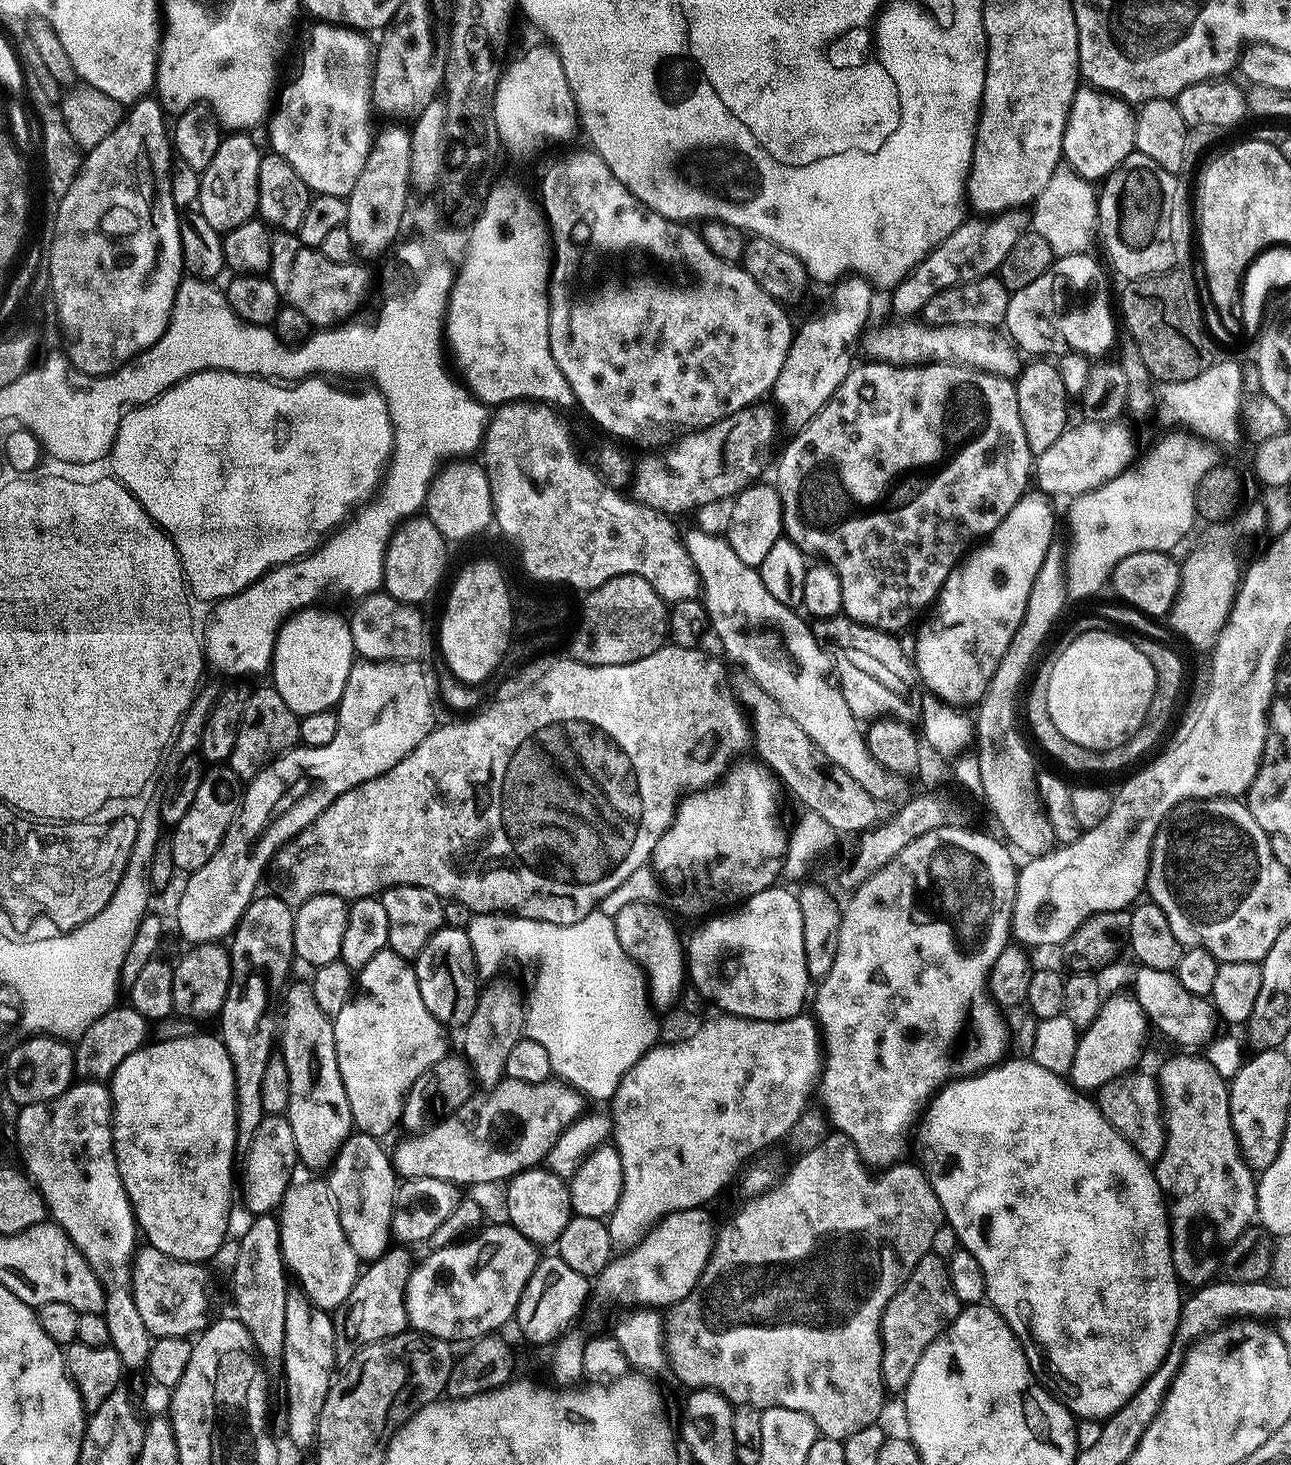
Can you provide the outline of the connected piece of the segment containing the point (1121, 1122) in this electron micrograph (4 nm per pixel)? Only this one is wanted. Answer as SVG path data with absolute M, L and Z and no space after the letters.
M1133 1070L1106 1082L1098 1089L1100 1112L1134 1146L1138 1155L1146 1161L1154 1162L1162 1154L1164 1143L1168 1137L1164 1132L1164 1105L1160 1102L1160 1086L1155 1075Z

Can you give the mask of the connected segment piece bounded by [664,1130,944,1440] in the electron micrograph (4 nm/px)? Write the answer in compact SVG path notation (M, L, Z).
M829 1131L819 1146L799 1153L795 1158L797 1160L785 1178L783 1176L762 1195L749 1199L748 1204L733 1214L732 1221L716 1232L716 1241L706 1262L706 1270L702 1270L702 1278L698 1278L694 1290L686 1294L686 1298L667 1309L664 1316L664 1350L668 1353L671 1375L676 1375L685 1384L685 1389L712 1388L715 1392L721 1392L733 1406L751 1404L761 1410L786 1406L786 1410L802 1410L802 1414L812 1419L820 1436L844 1440L881 1419L879 1416L884 1408L886 1389L882 1378L880 1319L888 1300L894 1298L914 1266L918 1266L920 1259L931 1253L931 1243L935 1231L942 1225L944 1211L940 1209L938 1194L934 1194L928 1176L919 1163L893 1164L877 1174L864 1163L854 1142L845 1132Z

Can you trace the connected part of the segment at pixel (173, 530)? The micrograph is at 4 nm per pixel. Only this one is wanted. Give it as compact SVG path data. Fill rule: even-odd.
M219 370L195 372L180 380L179 387L172 394L176 396L160 396L154 402L155 406L135 408L122 418L116 435L112 438L111 475L119 480L120 485L126 490L130 490L130 494L144 507L146 514L172 539L176 553L180 556L185 585L190 591L216 599L221 595L233 596L245 591L255 580L269 575L278 565L289 564L291 560L301 560L315 552L329 534L341 527L361 505L375 497L385 479L384 467L387 466L388 459L391 461L394 456L392 413L388 402L384 398L384 393L379 390L351 392L348 388L339 388L338 385L331 384L336 383L331 379L328 380L310 374L305 380L273 382L238 372ZM224 503L232 504L232 512L220 512L224 508Z

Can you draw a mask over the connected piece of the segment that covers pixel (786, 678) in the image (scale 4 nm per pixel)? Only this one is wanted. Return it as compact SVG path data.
M692 528L683 533L682 539L694 562L694 570L700 579L702 603L708 611L708 623L714 636L716 632L724 647L723 655L729 661L732 659L746 668L749 672L747 675L760 689L770 694L770 698L778 702L780 709L794 718L798 726L802 726L810 742L814 742L814 746L818 746L818 750L822 750L822 754L826 754L826 758L830 758L834 766L842 766L842 770L846 770L846 774L850 774L850 778L854 778L854 782L858 782L858 786L862 786L866 794L870 794L878 802L892 797L896 792L897 773L883 768L874 754L870 754L865 729L850 706L846 706L846 698L842 698L842 690L834 675L832 657L826 654L826 650L822 650L822 646L814 638L812 624L797 609L782 606L782 602L778 602L778 598L774 598L774 594L766 590L766 582L762 582L759 571L746 566L746 562L742 562L742 558L738 558L738 554L730 550L723 535L715 536L712 532Z

